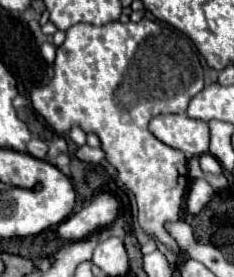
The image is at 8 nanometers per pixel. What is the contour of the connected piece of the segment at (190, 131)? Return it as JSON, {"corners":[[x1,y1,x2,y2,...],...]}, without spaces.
{"corners":[[156,115,150,121,150,131,162,143,186,153,188,157,198,157,208,153,210,133,208,123,190,119,188,115]]}

